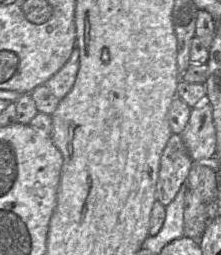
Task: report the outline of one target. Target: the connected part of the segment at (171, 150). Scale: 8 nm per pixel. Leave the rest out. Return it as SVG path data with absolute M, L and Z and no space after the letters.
M172 134L161 155L156 185L156 200L164 207L174 200L181 186L187 183L192 166L193 160L181 135Z

